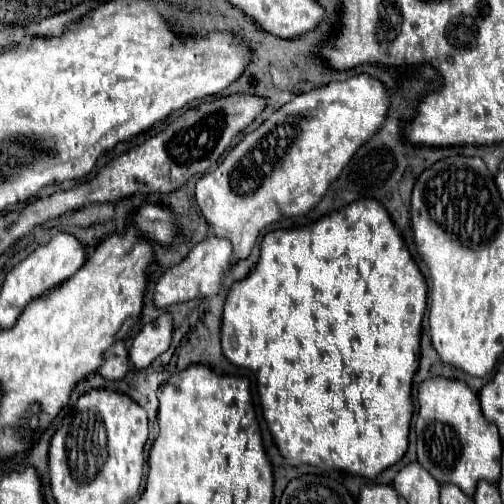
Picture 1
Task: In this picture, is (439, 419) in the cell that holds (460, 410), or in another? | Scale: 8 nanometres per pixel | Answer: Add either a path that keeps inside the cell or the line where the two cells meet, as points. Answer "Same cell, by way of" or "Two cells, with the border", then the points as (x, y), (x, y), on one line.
Same cell, by way of (448, 417)

